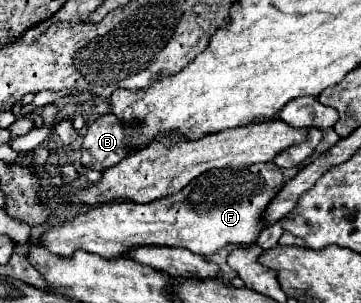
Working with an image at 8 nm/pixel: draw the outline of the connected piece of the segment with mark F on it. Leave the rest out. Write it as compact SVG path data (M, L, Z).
M274 162L244 168L208 170L184 186L178 194L148 202L110 202L54 226L40 242L58 256L72 256L76 248L104 258L118 258L122 250L140 244L180 246L194 254L210 256L228 244L254 244L264 224L264 212L272 198L282 190L282 170Z

